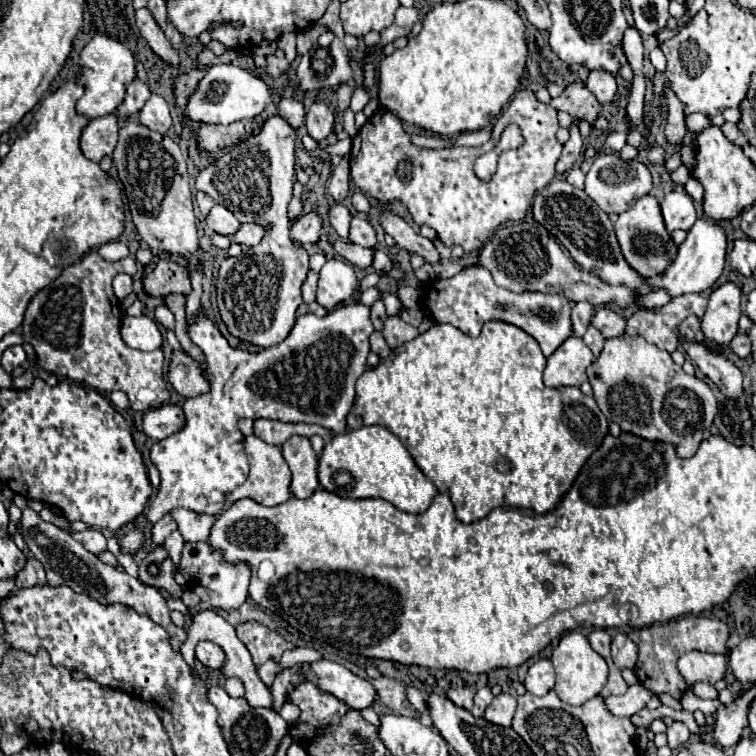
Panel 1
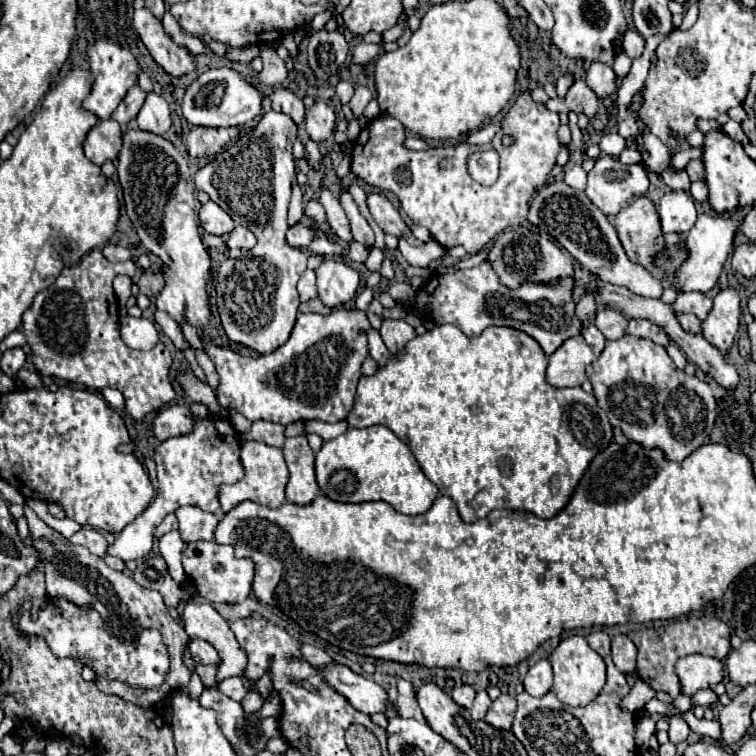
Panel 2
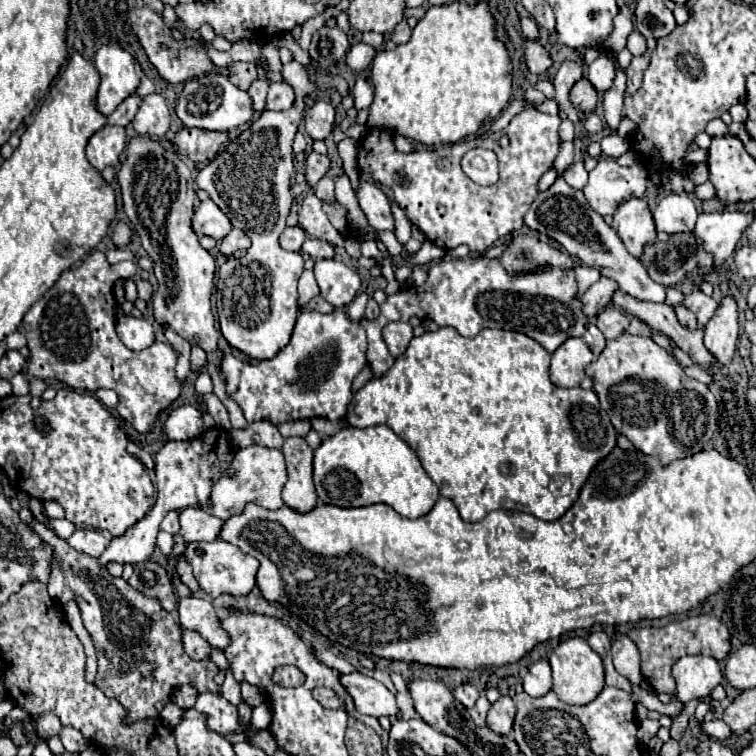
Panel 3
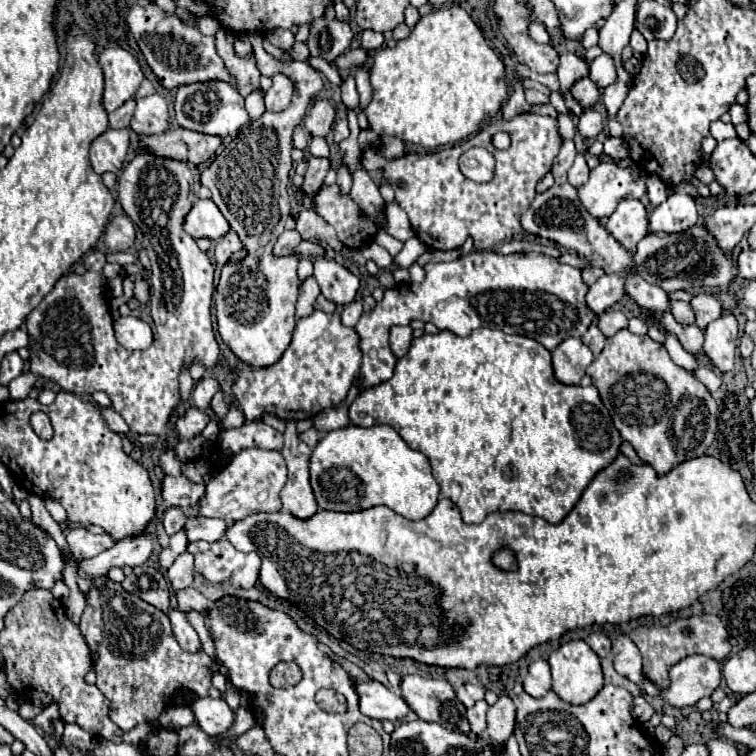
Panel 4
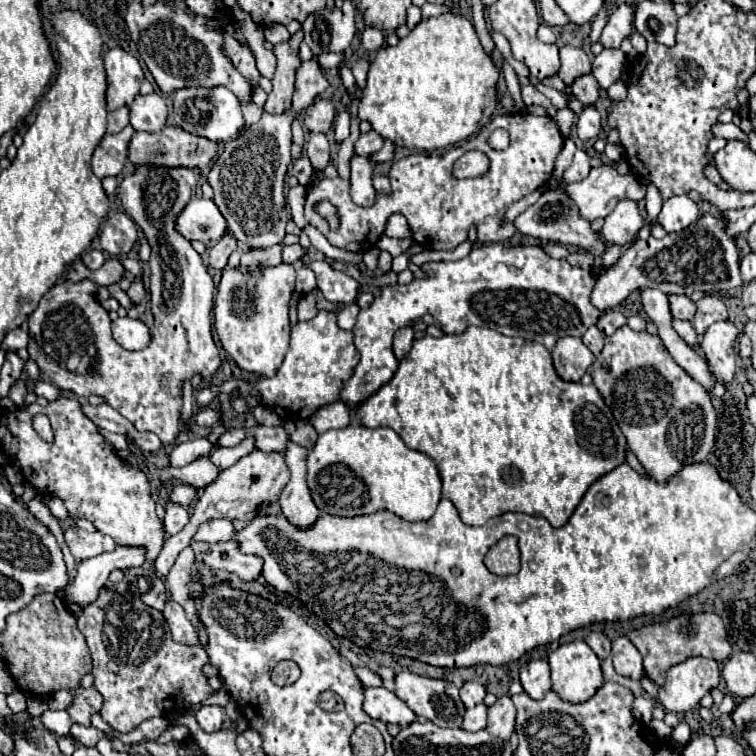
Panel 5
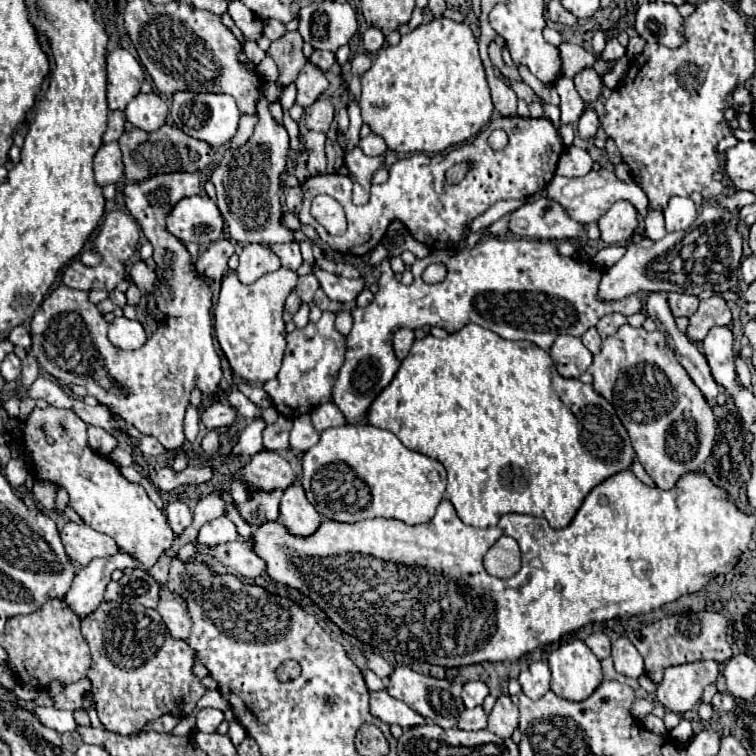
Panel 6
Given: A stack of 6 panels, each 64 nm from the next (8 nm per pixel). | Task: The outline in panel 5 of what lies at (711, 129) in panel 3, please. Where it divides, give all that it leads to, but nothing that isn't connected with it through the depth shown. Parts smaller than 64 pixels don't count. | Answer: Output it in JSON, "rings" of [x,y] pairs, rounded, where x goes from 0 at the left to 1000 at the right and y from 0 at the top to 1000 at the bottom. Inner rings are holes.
{"rings":[[[966,161],[966,164],[944,164],[942,175],[944,175],[947,183],[960,183],[960,185],[968,185],[968,183],[974,183],[974,185],[989,185],[989,183],[984,180],[984,175],[981,175],[976,167],[971,167],[968,161]]]}

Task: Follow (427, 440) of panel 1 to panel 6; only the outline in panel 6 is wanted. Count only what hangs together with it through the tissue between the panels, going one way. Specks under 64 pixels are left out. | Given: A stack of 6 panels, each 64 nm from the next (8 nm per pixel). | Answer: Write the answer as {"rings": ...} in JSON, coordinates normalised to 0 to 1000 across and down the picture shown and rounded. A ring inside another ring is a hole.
{"rings":[[[619,429],[608,439],[593,442],[587,450],[574,447],[569,442],[561,444],[558,450],[548,450],[542,468],[532,476],[521,503],[489,534],[489,540],[484,545],[484,558],[489,563],[500,563],[500,566],[511,566],[511,569],[521,571],[537,593],[550,595],[556,601],[563,601],[569,606],[577,606],[590,619],[590,627],[593,627],[587,659],[593,659],[601,667],[601,672],[614,693],[632,696],[632,698],[656,696],[659,685],[667,680],[675,680],[675,677],[720,683],[730,698],[749,698],[757,690],[759,680],[765,677],[770,661],[778,656],[778,651],[786,643],[791,643],[796,635],[807,632],[810,627],[833,619],[833,614],[841,606],[836,587],[833,587],[833,579],[831,579],[831,571],[825,569],[810,534],[804,534],[780,508],[772,508],[772,505],[759,503],[759,500],[743,500],[735,492],[725,466],[717,463],[714,458],[696,452],[696,450],[667,450],[656,439],[643,437],[632,429]]]}

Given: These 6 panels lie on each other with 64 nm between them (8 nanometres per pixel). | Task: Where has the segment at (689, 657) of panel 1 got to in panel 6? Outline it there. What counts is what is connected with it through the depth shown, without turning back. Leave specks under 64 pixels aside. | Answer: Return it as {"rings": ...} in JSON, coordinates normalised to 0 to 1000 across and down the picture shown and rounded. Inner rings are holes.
{"rings":[[[921,873],[915,878],[889,881],[878,889],[876,905],[870,905],[868,921],[881,939],[894,944],[915,939],[937,905],[950,897],[950,878],[944,873]]]}

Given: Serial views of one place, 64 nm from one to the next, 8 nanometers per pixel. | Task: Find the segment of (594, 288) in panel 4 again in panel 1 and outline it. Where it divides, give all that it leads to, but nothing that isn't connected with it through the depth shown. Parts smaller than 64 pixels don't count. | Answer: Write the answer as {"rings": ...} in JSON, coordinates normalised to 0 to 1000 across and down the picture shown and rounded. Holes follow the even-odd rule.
{"rings":[[[762,399],[757,405],[757,439],[759,439],[759,444],[772,444],[783,415],[786,415],[786,405],[780,399]]]}

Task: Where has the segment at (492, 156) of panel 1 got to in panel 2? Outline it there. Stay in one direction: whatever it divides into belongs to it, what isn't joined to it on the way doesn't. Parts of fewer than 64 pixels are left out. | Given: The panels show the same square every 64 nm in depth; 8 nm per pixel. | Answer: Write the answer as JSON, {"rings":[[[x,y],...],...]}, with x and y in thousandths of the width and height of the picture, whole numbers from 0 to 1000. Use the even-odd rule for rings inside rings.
{"rings":[[[653,196],[627,201],[619,209],[619,228],[630,241],[648,246],[653,241],[653,235],[659,233],[659,201]]]}

